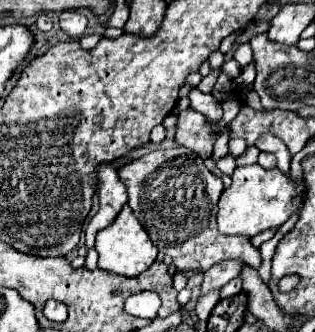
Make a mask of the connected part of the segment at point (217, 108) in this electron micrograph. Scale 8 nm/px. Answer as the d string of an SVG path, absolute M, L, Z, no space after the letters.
M197 87L191 89L191 93L189 93L189 101L191 101L189 107L195 109L195 111L199 111L199 113L203 113L205 119L207 119L207 123L217 123L217 121L221 119L221 115L223 115L221 103L219 103L213 95L205 95L205 93L201 93Z

